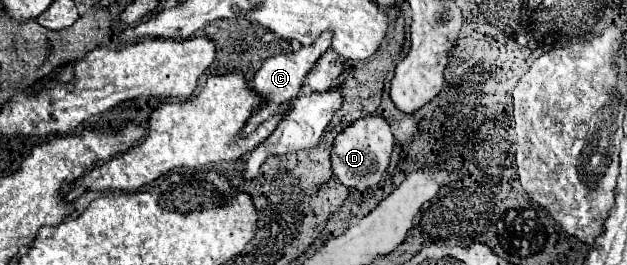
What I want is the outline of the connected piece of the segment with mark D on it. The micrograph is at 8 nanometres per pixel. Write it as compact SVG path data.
M374 115L360 117L336 137L334 147L332 147L332 153L334 153L332 171L340 179L340 183L350 189L364 191L368 187L376 187L388 169L392 145L394 145L394 137L384 117L374 117Z

